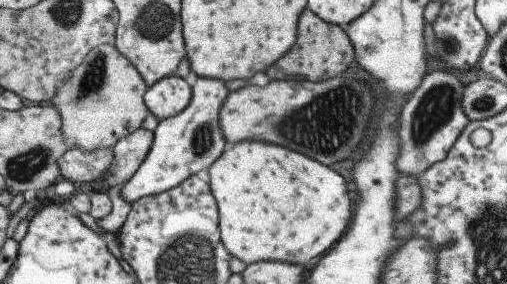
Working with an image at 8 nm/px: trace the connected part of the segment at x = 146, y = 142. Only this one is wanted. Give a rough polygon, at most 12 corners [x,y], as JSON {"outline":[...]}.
{"outline":[[140,126],[111,148],[111,169],[93,189],[123,185],[145,159],[152,132]]}

